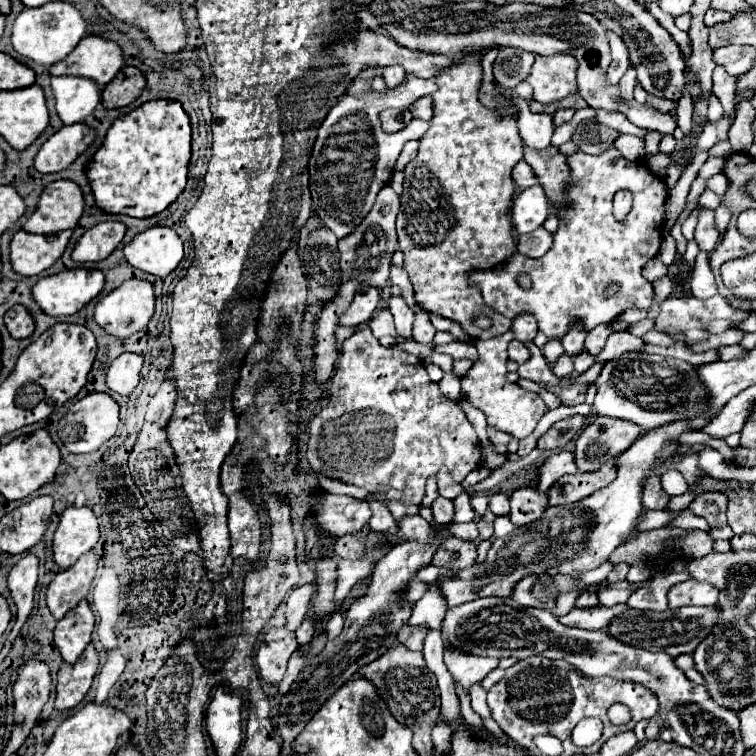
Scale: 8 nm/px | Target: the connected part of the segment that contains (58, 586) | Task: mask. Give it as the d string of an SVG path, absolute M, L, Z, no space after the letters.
M88 552L74 566L54 576L46 588L46 604L56 620L64 618L66 612L70 612L80 600L86 598L96 574L96 562L96 556Z

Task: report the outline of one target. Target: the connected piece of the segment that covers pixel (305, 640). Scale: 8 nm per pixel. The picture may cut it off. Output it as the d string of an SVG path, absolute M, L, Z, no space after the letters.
M304 620L304 624L296 630L296 636L298 636L298 650L306 644L310 644L310 640L314 638L314 622L312 620Z

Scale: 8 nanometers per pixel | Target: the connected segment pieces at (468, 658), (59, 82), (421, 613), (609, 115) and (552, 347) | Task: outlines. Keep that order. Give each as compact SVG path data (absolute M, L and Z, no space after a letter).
M445 647L444 662L456 684L470 688L472 682L482 680L488 672L498 666L498 658L476 658L472 654Z
M52 78L52 94L64 126L82 122L100 102L100 88L86 78Z
M428 590L428 594L424 594L424 598L412 610L412 616L406 624L408 626L428 626L428 628L442 631L444 614L446 614L444 598L440 598L436 590Z
M596 110L598 116L596 120L604 122L606 126L612 126L613 129L618 130L624 134L634 134L634 136L646 136L646 129L638 128L638 126L632 126L632 122L628 122L628 118L624 118L620 112L608 112L608 110Z
M548 340L548 344L542 348L542 354L544 354L544 358L548 360L548 364L554 366L554 362L564 354L564 348L562 348L562 344L556 342L556 340Z

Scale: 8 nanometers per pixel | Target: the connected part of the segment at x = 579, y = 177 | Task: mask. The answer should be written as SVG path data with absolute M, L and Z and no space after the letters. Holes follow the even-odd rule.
M610 146L604 154L600 156L588 156L584 152L576 152L574 156L568 158L568 184L566 184L566 198L560 204L552 204L554 214L560 218L558 232L554 234L554 246L548 250L546 256L532 260L522 254L514 254L508 258L500 270L490 268L490 270L474 270L470 274L470 284L478 286L482 292L484 302L500 312L502 316L514 320L522 314L532 314L538 322L540 332L544 332L548 338L562 340L574 324L582 326L584 332L590 332L598 324L610 324L614 322L624 310L628 308L642 308L650 310L652 300L654 300L654 288L652 284L642 278L642 266L654 258L660 250L662 244L662 222L664 222L664 204L668 200L668 188L666 182L656 176L644 162L630 162L626 160L616 146ZM628 188L634 196L632 210L624 220L616 220L612 214L612 198L618 190ZM520 274L530 274L532 278L532 288L524 290L518 286L516 278ZM616 284L618 290L614 296L604 296L608 286Z

